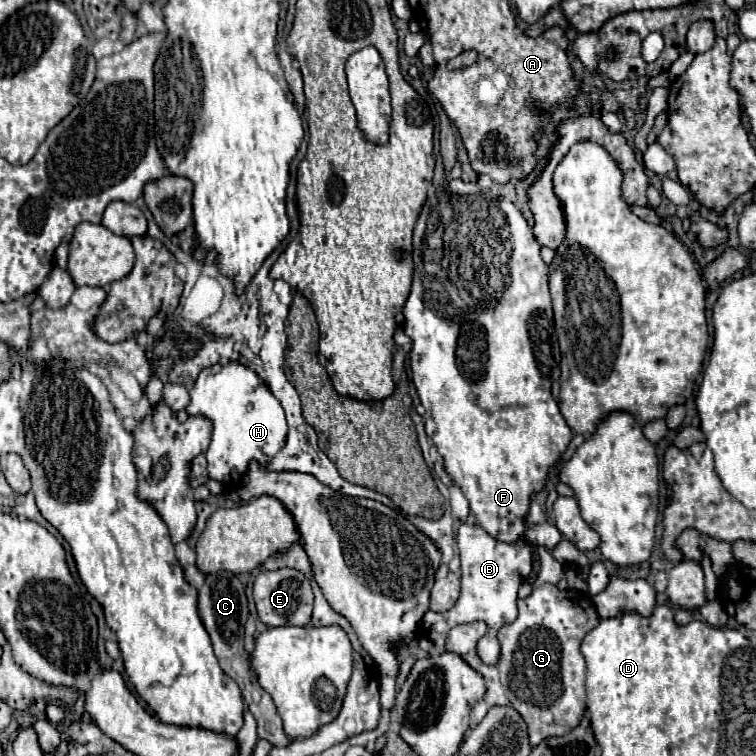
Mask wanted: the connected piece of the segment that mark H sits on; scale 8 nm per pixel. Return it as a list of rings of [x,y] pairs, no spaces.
[[[239,362],[213,364],[205,368],[191,388],[187,412],[191,416],[207,416],[213,422],[213,438],[207,450],[209,476],[225,488],[237,488],[251,458],[267,464],[285,444],[285,414],[267,384],[249,366]]]

